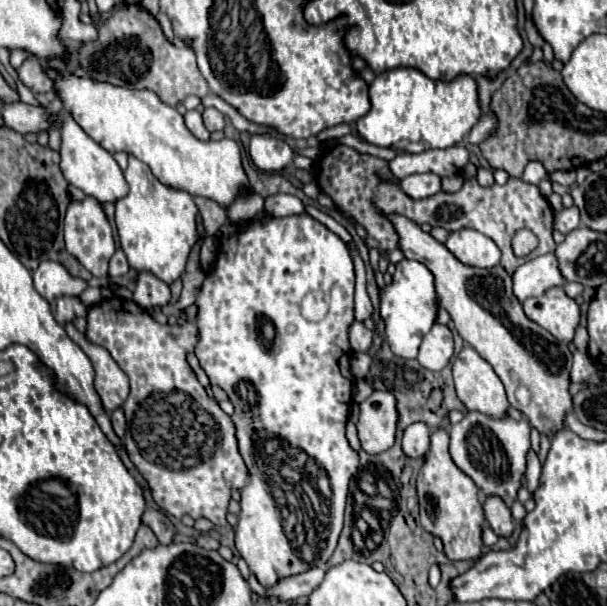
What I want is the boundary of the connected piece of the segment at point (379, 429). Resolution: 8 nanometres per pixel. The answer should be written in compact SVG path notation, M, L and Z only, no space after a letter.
M374 391L360 403L358 437L368 455L380 455L396 441L398 409L394 395L388 393L390 391Z

